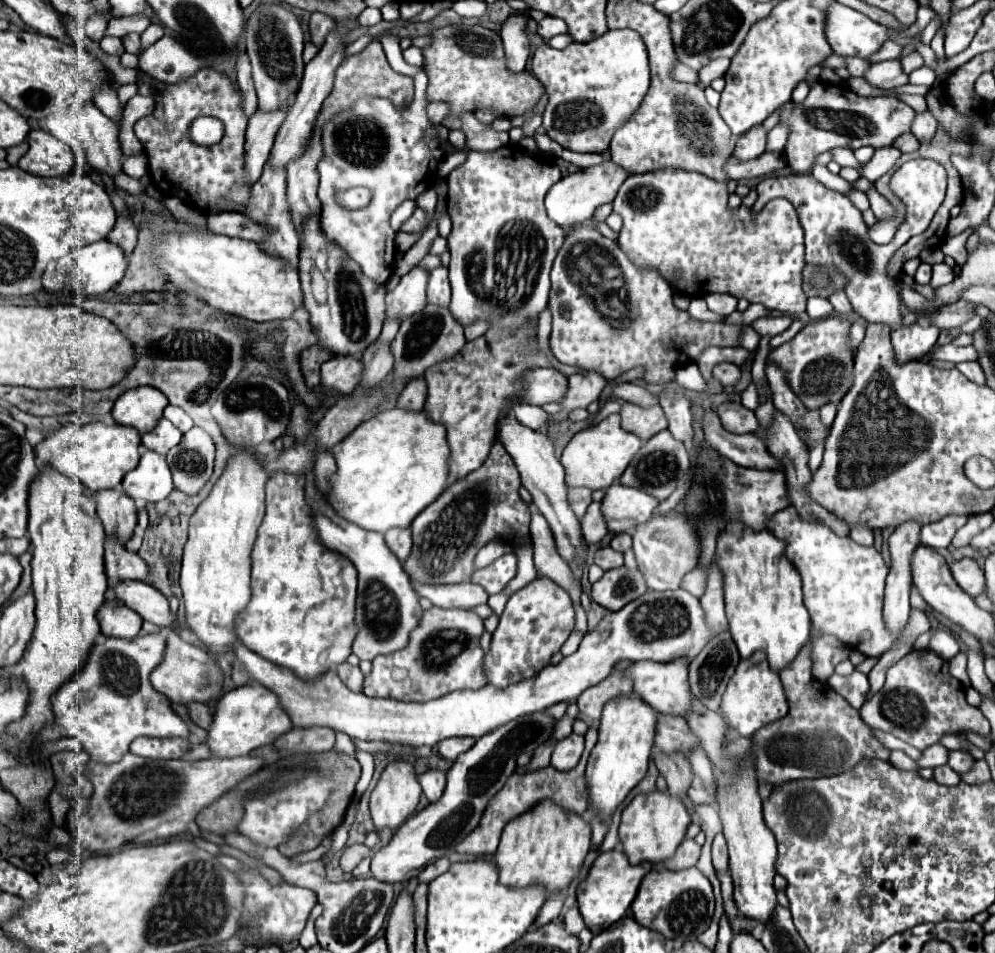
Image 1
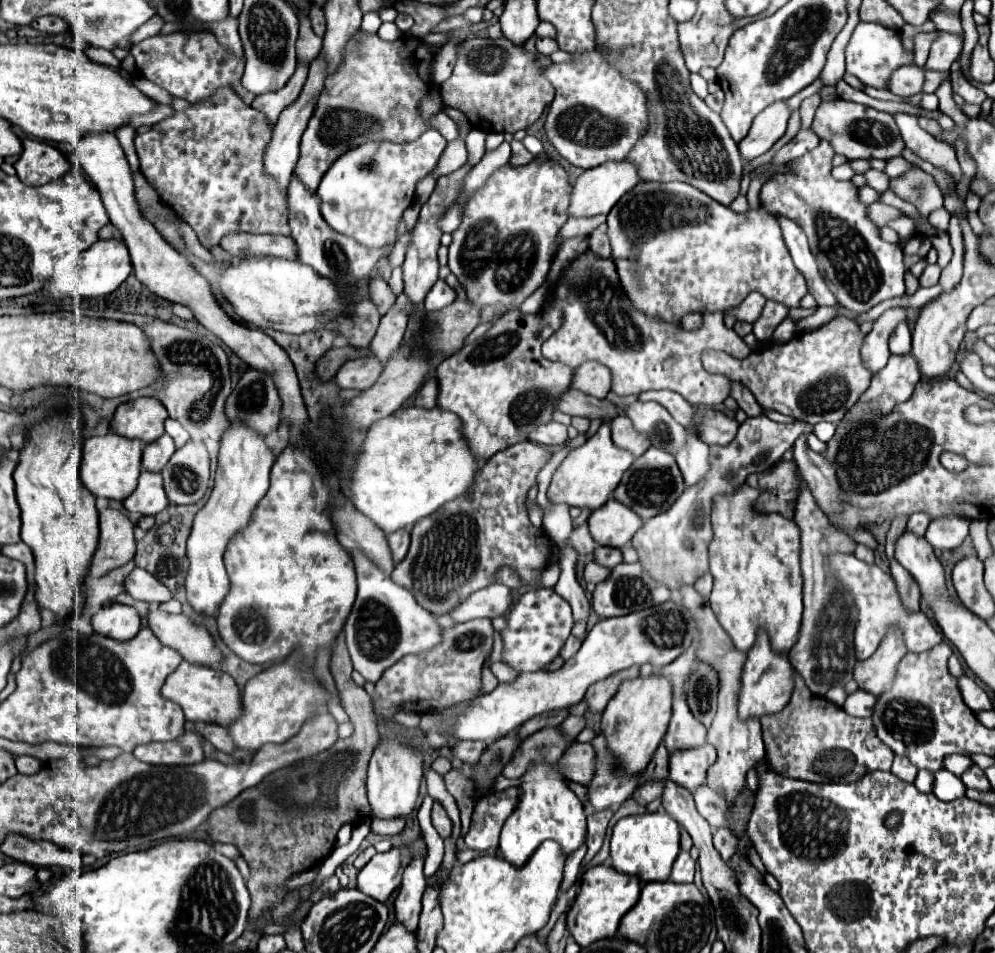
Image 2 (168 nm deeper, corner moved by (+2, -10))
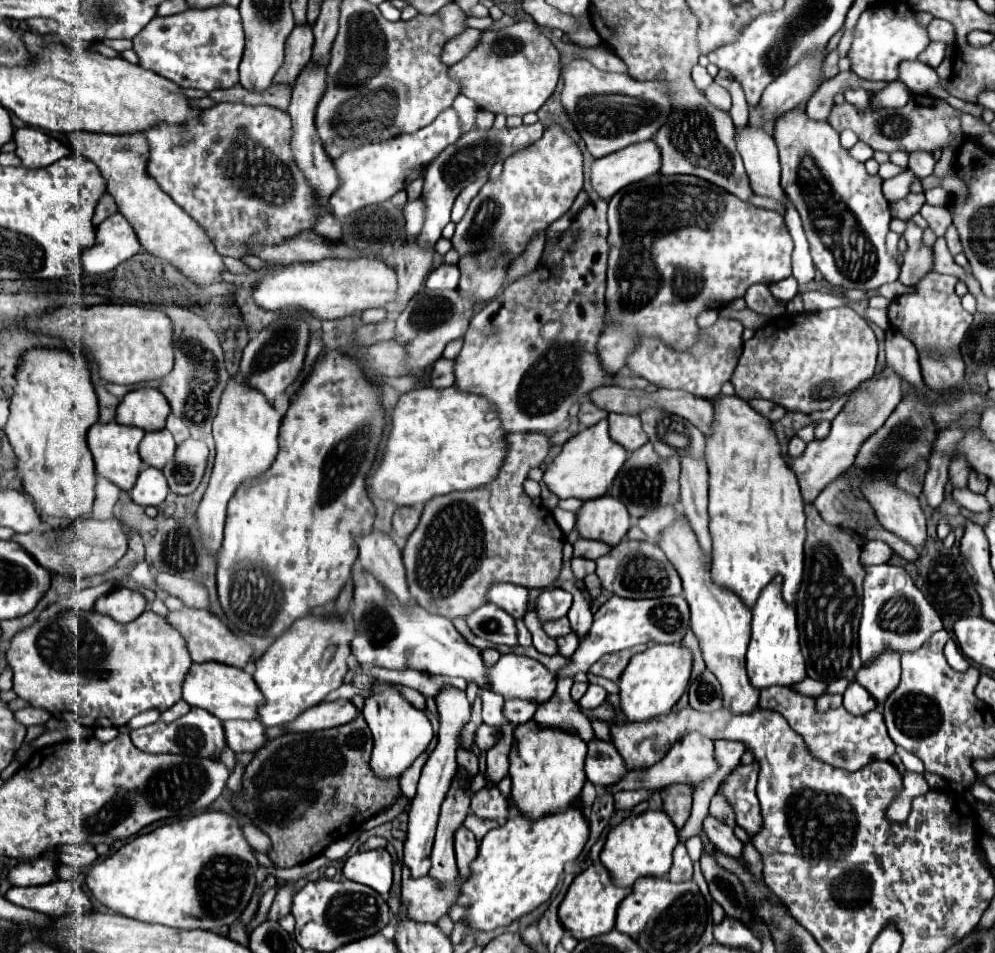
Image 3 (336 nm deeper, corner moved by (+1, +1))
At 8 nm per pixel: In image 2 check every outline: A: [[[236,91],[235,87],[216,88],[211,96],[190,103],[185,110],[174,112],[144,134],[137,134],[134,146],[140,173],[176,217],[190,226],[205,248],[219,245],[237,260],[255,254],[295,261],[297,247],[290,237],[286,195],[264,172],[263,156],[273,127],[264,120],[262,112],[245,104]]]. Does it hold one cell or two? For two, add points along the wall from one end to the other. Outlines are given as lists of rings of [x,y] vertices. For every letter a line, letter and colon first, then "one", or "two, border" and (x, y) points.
A: two, border (289, 236), (232, 231), (227, 233), (219, 241), (219, 244)

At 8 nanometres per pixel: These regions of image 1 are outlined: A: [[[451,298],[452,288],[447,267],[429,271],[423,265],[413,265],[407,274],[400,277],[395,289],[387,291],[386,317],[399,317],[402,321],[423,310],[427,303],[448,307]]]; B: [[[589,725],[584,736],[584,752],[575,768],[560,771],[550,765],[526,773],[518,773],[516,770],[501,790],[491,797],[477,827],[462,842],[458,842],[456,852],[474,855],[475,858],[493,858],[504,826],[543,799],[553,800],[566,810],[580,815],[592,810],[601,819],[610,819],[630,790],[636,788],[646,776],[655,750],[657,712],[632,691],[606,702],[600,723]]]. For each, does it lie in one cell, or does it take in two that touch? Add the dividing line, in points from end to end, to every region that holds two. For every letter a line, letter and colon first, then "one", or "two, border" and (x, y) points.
A: two, border (430, 271), (425, 289), (427, 302)
B: two, border (597, 724), (597, 740), (590, 750), (584, 771), (590, 809)

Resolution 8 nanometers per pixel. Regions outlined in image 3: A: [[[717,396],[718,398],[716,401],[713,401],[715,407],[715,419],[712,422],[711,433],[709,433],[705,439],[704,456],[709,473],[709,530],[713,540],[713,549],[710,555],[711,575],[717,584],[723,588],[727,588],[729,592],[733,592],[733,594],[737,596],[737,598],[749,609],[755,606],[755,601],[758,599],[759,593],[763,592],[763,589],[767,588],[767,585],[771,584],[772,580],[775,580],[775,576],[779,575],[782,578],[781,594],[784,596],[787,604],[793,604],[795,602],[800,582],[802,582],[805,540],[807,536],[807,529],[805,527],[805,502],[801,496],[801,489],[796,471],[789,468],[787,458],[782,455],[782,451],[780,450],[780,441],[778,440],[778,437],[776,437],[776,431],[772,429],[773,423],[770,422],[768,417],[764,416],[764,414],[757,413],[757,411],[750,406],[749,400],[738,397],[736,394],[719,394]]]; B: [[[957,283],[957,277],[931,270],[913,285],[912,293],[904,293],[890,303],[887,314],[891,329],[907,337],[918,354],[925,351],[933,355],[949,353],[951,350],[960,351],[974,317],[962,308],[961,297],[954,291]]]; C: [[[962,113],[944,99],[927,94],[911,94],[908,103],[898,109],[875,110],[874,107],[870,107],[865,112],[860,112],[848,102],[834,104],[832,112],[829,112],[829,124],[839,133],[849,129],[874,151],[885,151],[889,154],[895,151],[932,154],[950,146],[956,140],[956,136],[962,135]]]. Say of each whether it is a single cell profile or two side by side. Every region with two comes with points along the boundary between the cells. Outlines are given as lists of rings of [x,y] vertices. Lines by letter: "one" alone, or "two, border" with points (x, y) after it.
A: one
B: one
C: one

